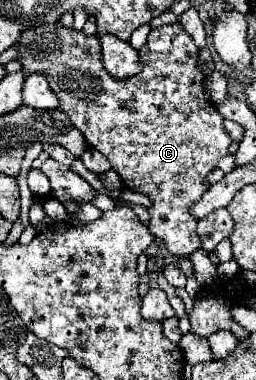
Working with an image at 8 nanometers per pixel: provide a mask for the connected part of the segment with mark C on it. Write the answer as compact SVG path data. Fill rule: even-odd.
M56 22L56 24L52 24L52 26L36 26L36 28L24 30L24 34L22 34L22 38L20 38L20 44L16 44L16 46L20 48L18 60L22 62L24 74L32 74L32 72L44 74L44 76L48 78L48 82L50 82L52 92L54 92L54 94L58 96L58 100L60 100L60 110L66 112L68 118L72 120L72 124L84 134L88 146L94 148L94 150L98 150L98 152L112 164L114 172L118 172L118 176L122 178L122 182L124 182L128 188L132 188L132 190L136 190L136 192L140 192L140 194L146 194L146 196L150 198L152 204L146 208L146 210L148 210L148 216L150 216L150 222L148 222L150 234L152 234L156 240L160 240L160 242L166 246L166 250L168 250L172 256L176 256L176 258L186 258L190 252L194 252L196 248L200 248L200 246L202 246L202 244L200 244L202 240L200 240L200 236L196 234L198 218L194 218L194 216L190 214L190 208L192 208L192 206L204 196L204 192L208 190L208 186L210 186L210 184L208 184L208 174L216 168L216 162L222 160L222 158L228 154L228 146L230 146L232 138L230 138L230 134L228 134L228 132L224 130L224 126L222 126L222 120L224 120L224 118L222 118L220 112L212 106L212 102L206 98L204 74L200 72L200 62L198 62L198 48L194 46L192 36L182 28L182 24L176 22L176 24L170 24L170 26L162 26L162 28L152 30L150 36L148 36L148 40L146 40L146 44L142 46L142 56L140 56L142 70L140 70L140 74L134 74L134 76L128 76L128 78L114 78L114 76L110 76L110 74L106 72L106 68L102 66L100 42L98 42L96 36L84 36L82 32L76 32L74 28L62 28L60 22Z

